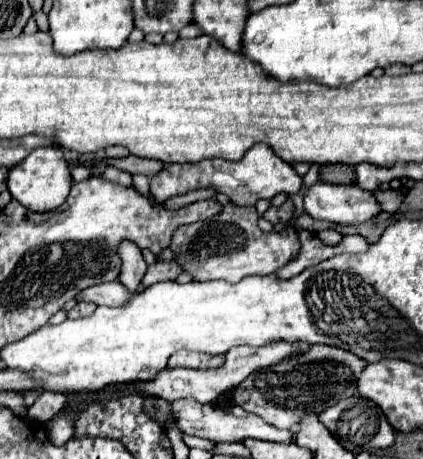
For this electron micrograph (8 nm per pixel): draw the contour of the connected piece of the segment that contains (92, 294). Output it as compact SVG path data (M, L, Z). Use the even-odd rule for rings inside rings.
M109 281L109 283L101 283L101 285L93 285L89 289L85 289L83 293L79 293L79 301L91 301L95 305L109 305L109 307L121 307L125 305L133 295L137 295L137 291L129 291L125 287L121 287L121 281Z

